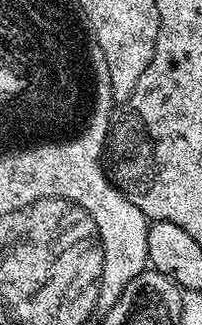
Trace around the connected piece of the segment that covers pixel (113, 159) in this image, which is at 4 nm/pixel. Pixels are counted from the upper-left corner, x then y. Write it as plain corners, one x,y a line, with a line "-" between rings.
135,97
122,103
109,119
109,129
105,139
105,173
120,192
137,208
143,208
143,198
151,191
158,191
159,178
158,146
155,134
151,134
147,118
139,114
139,106
135,106

